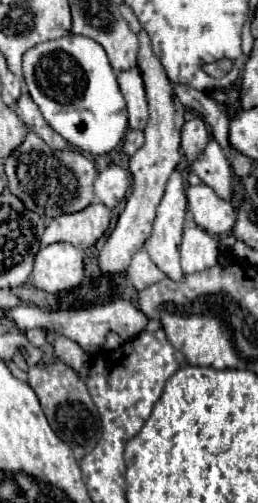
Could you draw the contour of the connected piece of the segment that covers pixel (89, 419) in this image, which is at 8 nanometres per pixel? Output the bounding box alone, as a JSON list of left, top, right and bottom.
[28,360,102,460]

